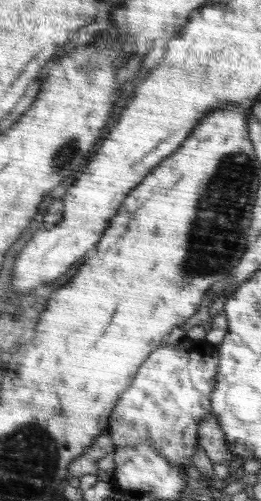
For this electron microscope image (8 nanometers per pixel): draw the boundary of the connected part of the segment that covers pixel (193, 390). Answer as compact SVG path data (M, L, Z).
M184 338L175 344L162 343L145 360L134 381L120 395L109 417L108 427L112 431L112 444L116 449L137 447L147 444L158 455L162 455L168 463L184 469L192 463L192 455L198 444L198 423L204 417L212 416L210 395L216 387L216 371L218 371L218 350L206 340Z

